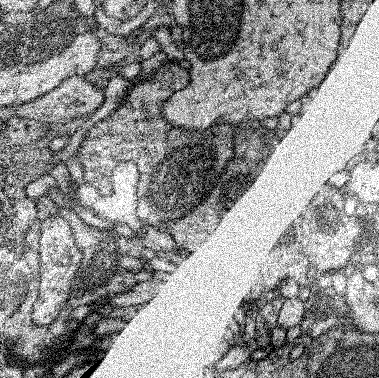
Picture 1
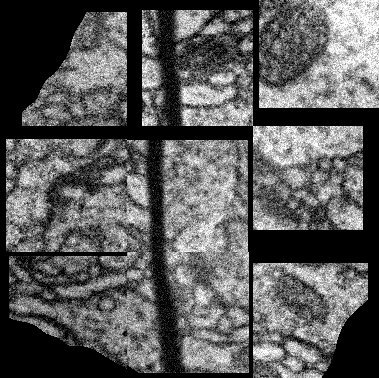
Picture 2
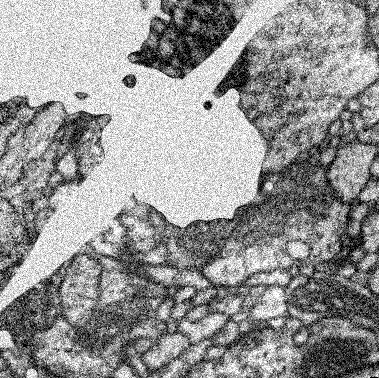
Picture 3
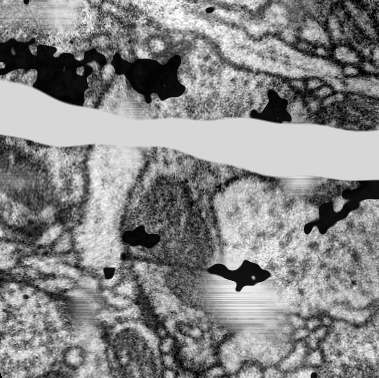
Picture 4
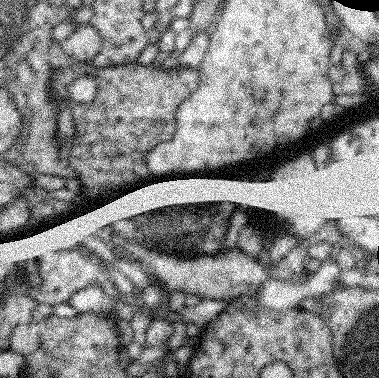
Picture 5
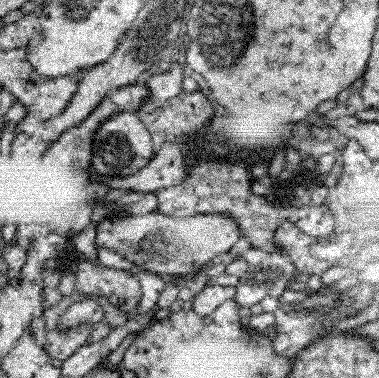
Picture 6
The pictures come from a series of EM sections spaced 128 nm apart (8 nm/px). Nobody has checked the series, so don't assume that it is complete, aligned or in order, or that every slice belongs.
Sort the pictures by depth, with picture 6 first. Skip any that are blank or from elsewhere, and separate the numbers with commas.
6, 2, 1, 3, 4, 5

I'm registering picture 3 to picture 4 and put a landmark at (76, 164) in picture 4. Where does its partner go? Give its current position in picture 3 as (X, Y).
(118, 289)

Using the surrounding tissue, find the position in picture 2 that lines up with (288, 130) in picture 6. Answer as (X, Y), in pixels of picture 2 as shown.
(280, 162)

